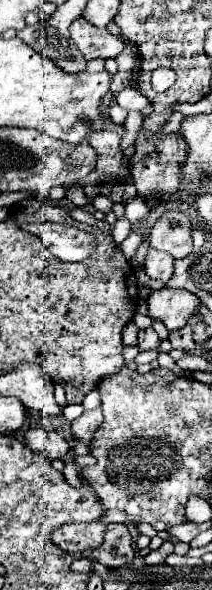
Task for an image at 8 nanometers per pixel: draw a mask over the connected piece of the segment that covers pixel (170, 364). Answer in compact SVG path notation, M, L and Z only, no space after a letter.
M160 352L158 354L158 364L162 366L162 368L166 368L166 370L170 370L172 374L176 374L176 376L184 376L184 378L194 378L192 376L192 372L188 372L188 370L182 370L182 368L178 368L178 364L176 364L176 360L172 358L172 356L168 356L168 354L164 354L164 352Z

